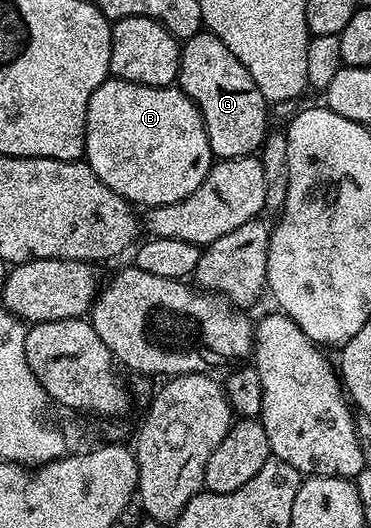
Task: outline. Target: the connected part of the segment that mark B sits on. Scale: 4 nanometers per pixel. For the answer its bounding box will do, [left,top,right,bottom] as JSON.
[84,79,215,207]

